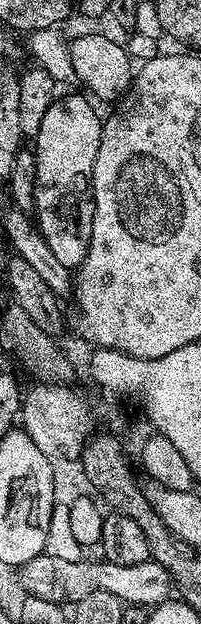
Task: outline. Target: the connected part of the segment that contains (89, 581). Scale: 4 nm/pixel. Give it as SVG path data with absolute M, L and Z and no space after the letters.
M42 553L20 567L21 586L33 598L38 598L41 604L76 604L89 596L91 592L111 592L123 604L152 608L166 601L171 594L169 574L155 561L143 564L111 564L104 560L88 562L82 560L63 560L63 556L51 556Z

